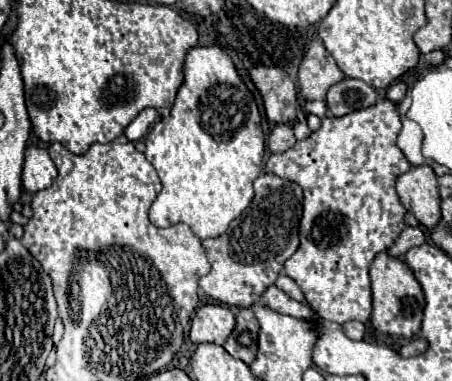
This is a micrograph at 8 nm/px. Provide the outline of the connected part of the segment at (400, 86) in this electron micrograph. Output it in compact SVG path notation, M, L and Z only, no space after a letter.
M402 81L394 83L394 85L388 89L388 99L390 99L392 103L400 103L400 101L404 99L404 95L406 95L406 83L402 83Z

